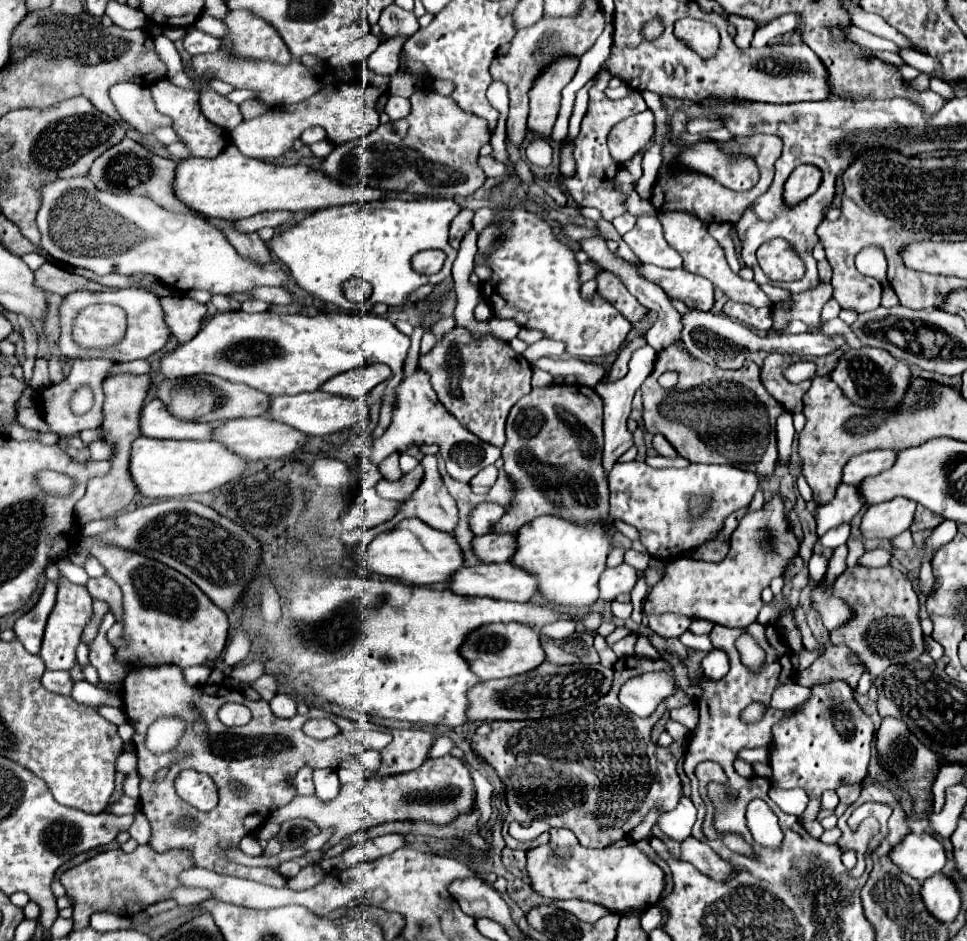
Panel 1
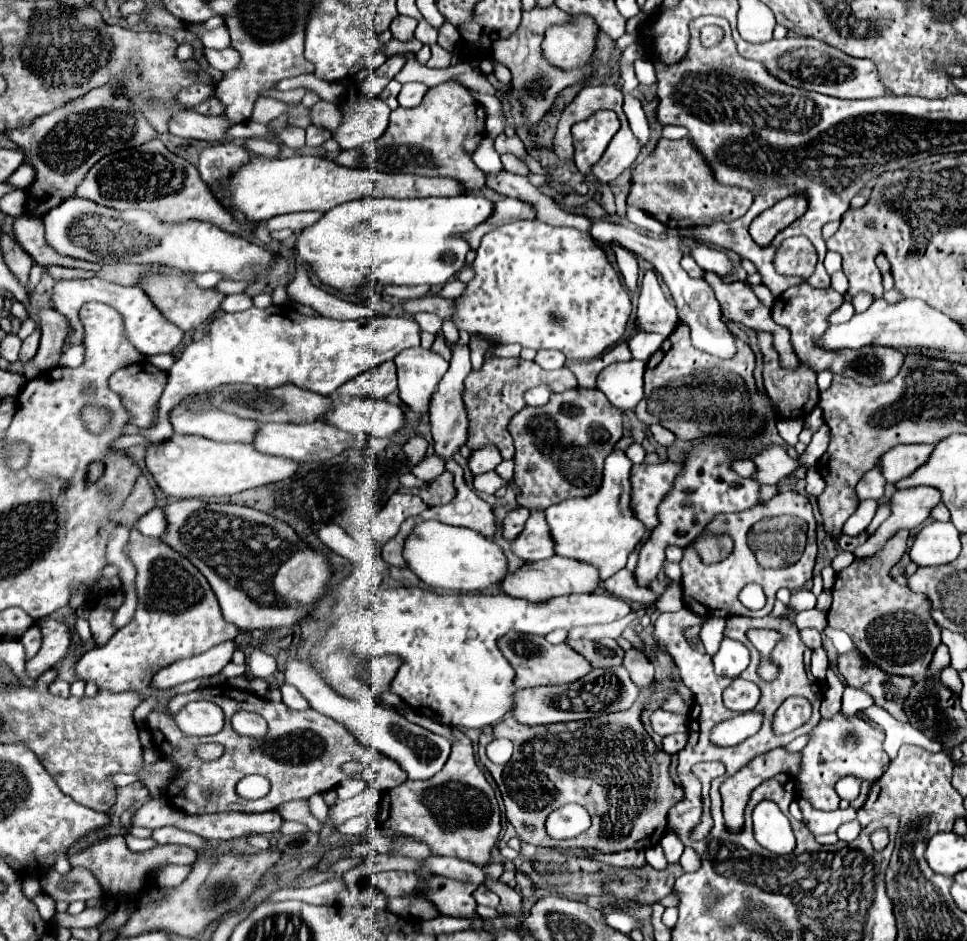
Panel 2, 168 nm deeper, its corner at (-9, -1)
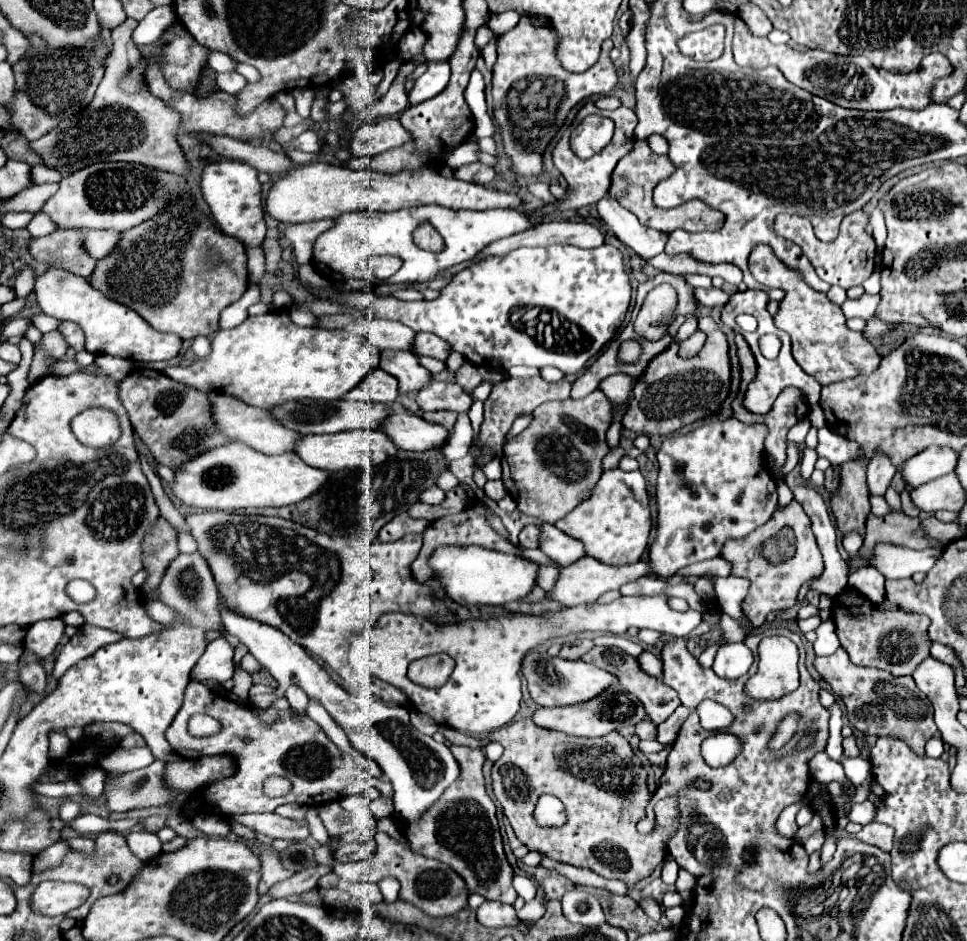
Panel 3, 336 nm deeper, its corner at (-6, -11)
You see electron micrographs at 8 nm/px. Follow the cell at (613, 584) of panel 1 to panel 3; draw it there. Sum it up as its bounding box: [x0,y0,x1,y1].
[649,419,777,579]

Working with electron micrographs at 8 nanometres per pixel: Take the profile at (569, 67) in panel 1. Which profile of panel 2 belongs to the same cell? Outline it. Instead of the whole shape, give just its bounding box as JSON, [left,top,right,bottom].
[542,15,598,69]

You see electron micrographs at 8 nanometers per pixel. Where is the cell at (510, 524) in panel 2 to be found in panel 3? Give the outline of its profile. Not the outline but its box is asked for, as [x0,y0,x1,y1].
[519,525,539,549]

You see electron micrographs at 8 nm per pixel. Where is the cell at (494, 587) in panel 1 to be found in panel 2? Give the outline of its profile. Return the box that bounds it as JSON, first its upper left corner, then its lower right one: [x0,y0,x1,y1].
[500,555,602,601]

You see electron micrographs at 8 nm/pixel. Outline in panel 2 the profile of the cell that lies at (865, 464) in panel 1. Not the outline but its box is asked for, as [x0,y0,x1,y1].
[878,445,936,483]

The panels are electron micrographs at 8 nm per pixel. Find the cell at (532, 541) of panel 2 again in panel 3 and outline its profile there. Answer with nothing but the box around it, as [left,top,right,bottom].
[539,523,583,567]

